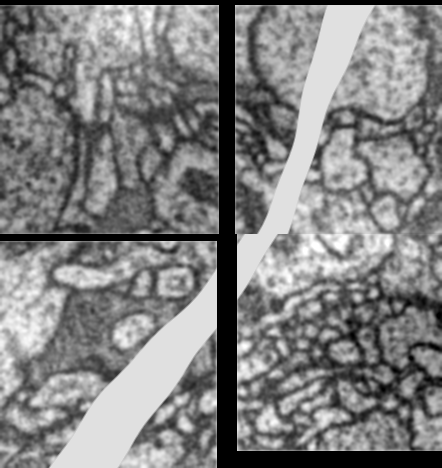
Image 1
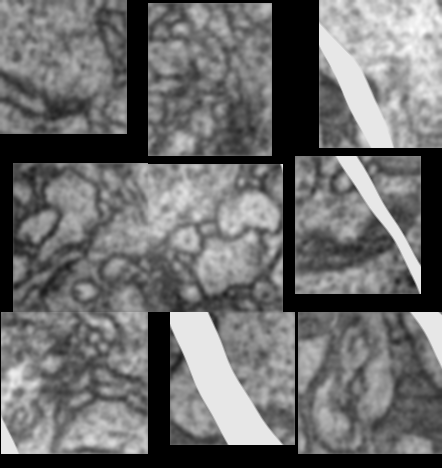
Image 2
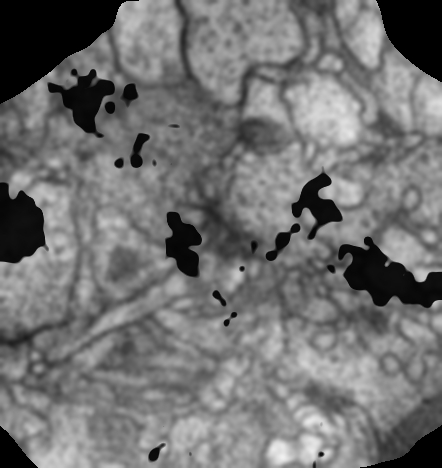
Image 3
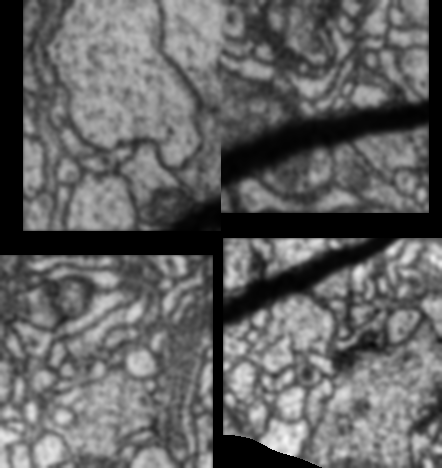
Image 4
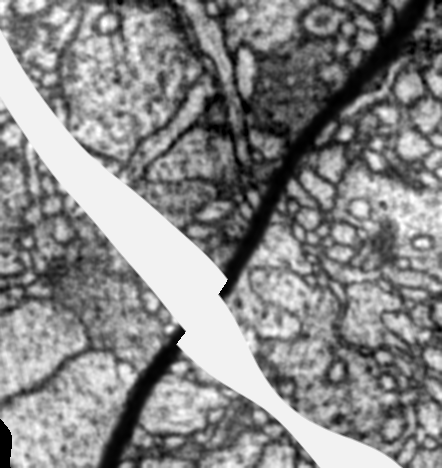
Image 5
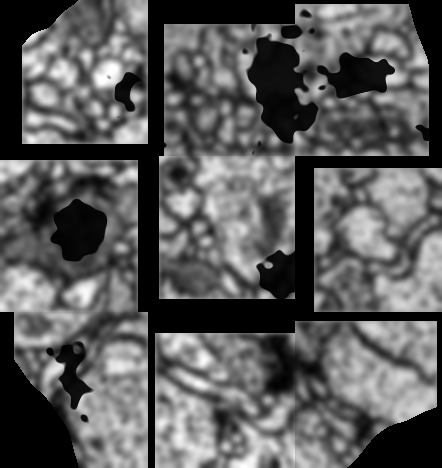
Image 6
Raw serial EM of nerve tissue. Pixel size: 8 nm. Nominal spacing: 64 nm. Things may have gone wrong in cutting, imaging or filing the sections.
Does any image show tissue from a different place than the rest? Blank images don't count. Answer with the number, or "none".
none

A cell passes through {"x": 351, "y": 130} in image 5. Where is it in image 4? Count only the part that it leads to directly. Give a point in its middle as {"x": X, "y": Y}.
{"x": 13, "y": 342}

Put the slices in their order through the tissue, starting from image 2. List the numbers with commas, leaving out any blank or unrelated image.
2, 1, 6, 5, 3, 4

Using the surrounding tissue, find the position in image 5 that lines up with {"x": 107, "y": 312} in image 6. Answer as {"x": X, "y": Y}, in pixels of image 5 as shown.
{"x": 229, "y": 86}

